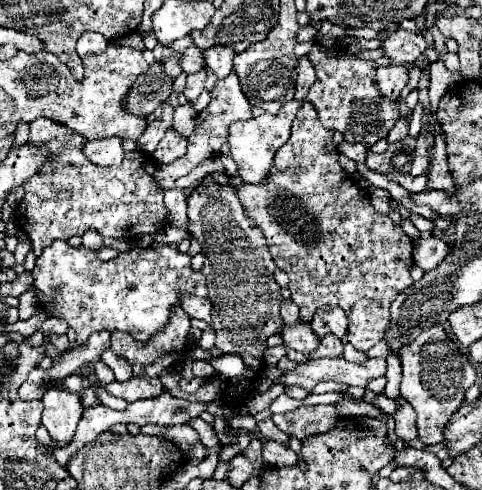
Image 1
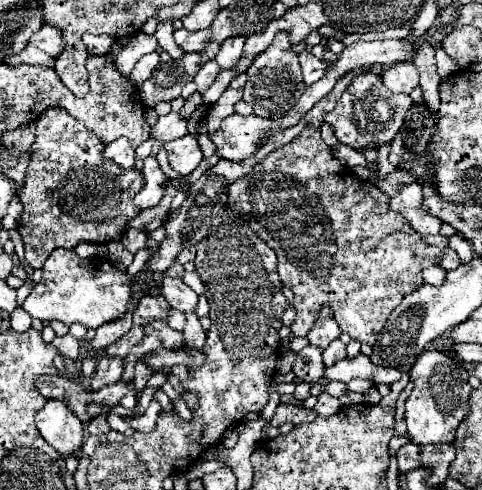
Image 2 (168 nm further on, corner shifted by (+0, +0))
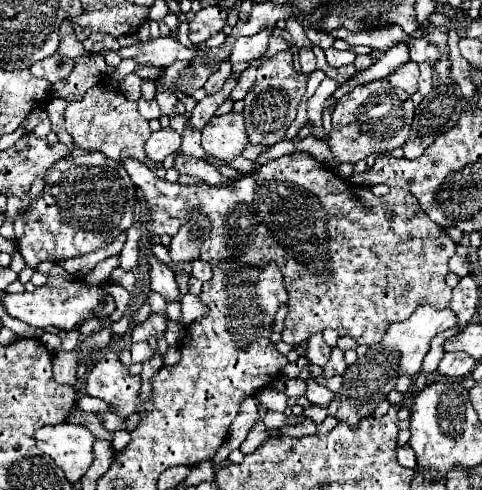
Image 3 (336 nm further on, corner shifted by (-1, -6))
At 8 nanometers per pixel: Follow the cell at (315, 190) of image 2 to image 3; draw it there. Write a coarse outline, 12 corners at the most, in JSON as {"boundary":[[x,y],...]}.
{"boundary":[[307,153],[225,187],[135,159],[151,235],[199,211],[199,253],[273,261],[281,339],[381,343],[445,309],[457,243],[415,195]]}

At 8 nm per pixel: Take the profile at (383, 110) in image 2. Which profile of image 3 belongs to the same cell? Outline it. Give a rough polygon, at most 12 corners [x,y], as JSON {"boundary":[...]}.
{"boundary":[[387,79],[335,105],[327,141],[355,165],[409,139],[411,97]]}

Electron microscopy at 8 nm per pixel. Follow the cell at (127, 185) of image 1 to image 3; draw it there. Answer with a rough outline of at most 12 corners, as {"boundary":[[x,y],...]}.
{"boundary":[[67,101],[47,103],[71,155],[23,213],[31,269],[103,249],[133,225],[135,187],[101,151],[73,147]]}

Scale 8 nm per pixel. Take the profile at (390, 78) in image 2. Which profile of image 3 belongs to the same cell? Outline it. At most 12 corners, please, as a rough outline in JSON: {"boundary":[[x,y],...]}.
{"boundary":[[407,61],[389,83],[401,87],[409,95],[417,91],[419,65]]}

